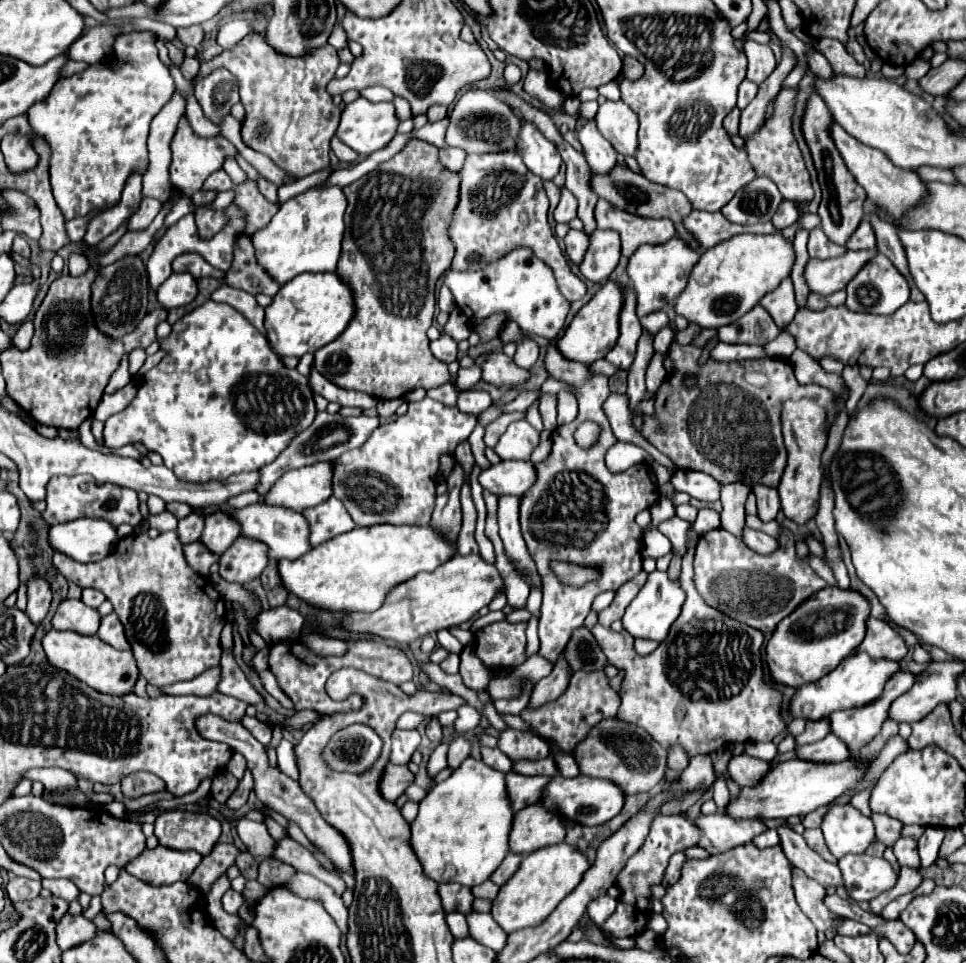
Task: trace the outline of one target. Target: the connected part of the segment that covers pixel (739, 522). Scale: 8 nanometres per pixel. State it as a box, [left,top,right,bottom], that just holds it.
[721,484,751,538]

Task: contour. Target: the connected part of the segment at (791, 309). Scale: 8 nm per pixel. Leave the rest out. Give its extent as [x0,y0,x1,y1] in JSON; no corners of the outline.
[761,278,797,327]

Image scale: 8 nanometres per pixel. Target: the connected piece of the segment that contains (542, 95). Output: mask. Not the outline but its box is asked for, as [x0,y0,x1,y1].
[523,70,563,108]

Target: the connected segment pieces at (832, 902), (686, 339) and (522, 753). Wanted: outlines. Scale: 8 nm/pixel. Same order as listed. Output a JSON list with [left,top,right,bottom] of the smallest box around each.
[[823,896,885,926],[675,324,699,346],[499,728,549,760]]

